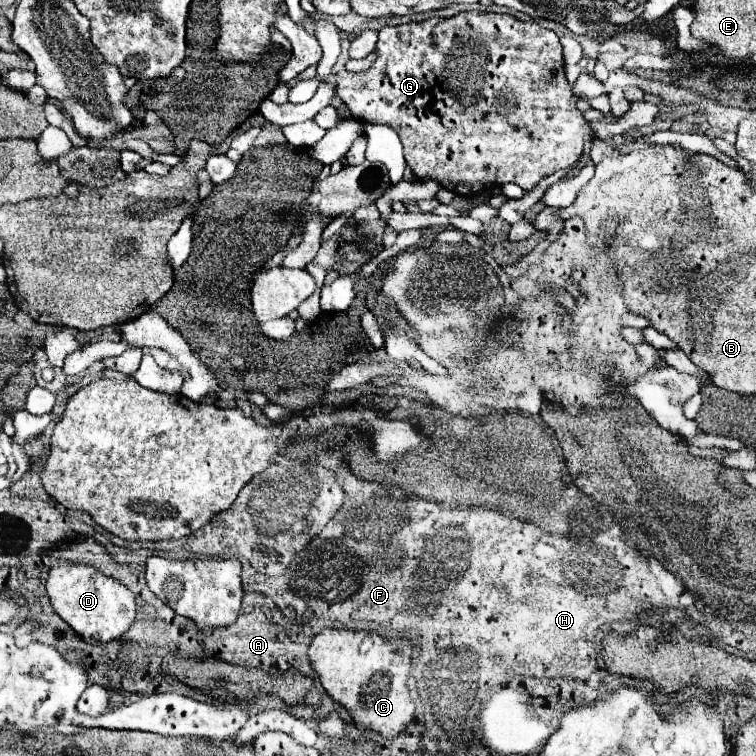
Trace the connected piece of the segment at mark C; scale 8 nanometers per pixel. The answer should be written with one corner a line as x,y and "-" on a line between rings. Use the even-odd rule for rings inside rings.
327,629
309,645
309,663
327,695
343,705
359,731
375,731
387,739
407,729
415,705
405,685
413,645
405,639
387,641
367,631

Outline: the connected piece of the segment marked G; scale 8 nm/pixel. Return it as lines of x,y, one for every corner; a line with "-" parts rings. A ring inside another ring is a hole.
467,11
467,13
455,15
451,19
433,17
433,19
427,19
421,23
383,27
379,31
379,41
377,41
377,61
363,73
351,73
351,71
337,73
337,93
339,93
341,101
349,107
353,119
357,119
361,123
387,125
397,131
397,135
401,137
401,143
403,143
405,161
417,179
421,179
421,181
433,179
433,181
441,183
445,189
459,193
463,197
475,197
475,195
483,193
481,189
489,191
491,187
501,187
503,183
515,183
521,189
531,191
543,177
553,175
555,171
573,165
581,157
585,141
589,139
587,121
583,119
581,111
577,109
577,97
571,93
571,85
565,79
559,37
553,31
543,29
535,21
519,21
511,15

